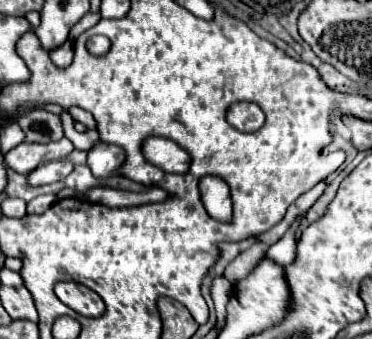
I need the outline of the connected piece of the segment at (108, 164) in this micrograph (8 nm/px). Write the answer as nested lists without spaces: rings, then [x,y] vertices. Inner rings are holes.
[[[102,141],[88,151],[88,167],[92,175],[98,179],[118,177],[118,169],[122,167],[124,159],[126,159],[126,153],[118,145],[110,145]]]

